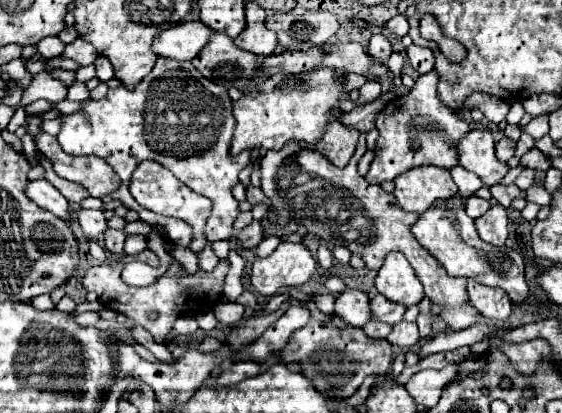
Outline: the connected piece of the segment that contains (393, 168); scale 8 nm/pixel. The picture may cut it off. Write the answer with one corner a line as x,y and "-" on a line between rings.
437,72
421,74
407,96
397,96
377,116
375,126
379,130
379,138
375,146
375,160
371,162
371,168
365,176
369,184
393,180
401,172
415,166
433,164
441,168
453,168
457,164
455,144
465,132
469,132
469,126
449,106
441,102
437,94
437,82

